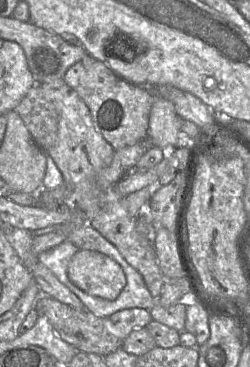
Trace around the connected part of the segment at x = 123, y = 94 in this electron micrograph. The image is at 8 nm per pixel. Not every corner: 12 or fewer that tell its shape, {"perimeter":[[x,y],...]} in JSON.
{"perimeter":[[89,54],[64,81],[115,150],[147,138],[155,94]]}

